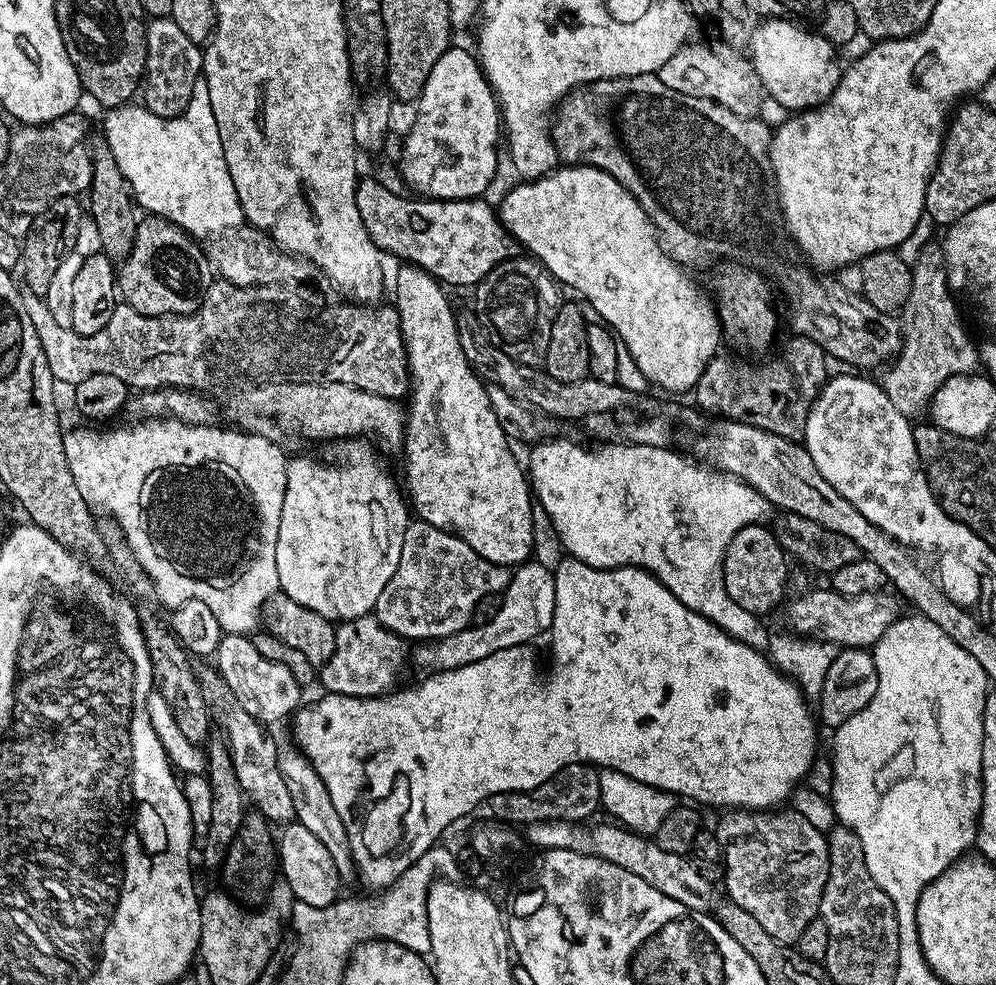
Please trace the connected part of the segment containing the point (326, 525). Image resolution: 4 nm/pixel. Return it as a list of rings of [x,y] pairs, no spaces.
[[[348,438],[341,443],[344,444],[340,448],[340,456],[344,459],[341,464],[323,464],[322,461],[315,460],[312,456],[295,457],[293,455],[289,459],[286,470],[286,490],[282,498],[282,518],[278,522],[278,546],[276,547],[280,592],[333,622],[357,620],[359,616],[367,616],[375,609],[382,590],[386,590],[386,582],[390,582],[390,578],[394,578],[394,570],[398,570],[398,558],[402,558],[402,538],[410,523],[410,508],[406,503],[406,496],[401,485],[399,488],[395,478],[388,476],[387,470],[376,461],[371,446],[364,440],[367,439]]]

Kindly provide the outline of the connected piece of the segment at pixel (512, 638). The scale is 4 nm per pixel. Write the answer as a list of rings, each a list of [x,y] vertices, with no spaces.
[[[529,559],[512,572],[512,581],[501,595],[501,606],[486,625],[469,626],[460,632],[444,636],[435,642],[424,642],[419,645],[416,660],[424,670],[443,670],[470,666],[470,661],[481,660],[490,654],[498,654],[498,650],[518,648],[531,645],[535,636],[549,631],[554,618],[554,590],[556,578],[554,572],[546,569],[536,559]]]

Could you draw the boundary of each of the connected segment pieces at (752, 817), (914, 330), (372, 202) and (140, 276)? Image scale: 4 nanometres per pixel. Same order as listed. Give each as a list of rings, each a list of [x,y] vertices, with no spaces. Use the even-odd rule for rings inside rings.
[[[728,810],[714,825],[714,831],[720,843],[727,899],[751,914],[770,938],[792,946],[811,920],[820,915],[823,888],[830,874],[830,853],[824,832],[820,833],[802,813],[784,811],[788,810]]]
[[[928,250],[913,265],[913,286],[902,309],[900,321],[904,345],[899,355],[880,378],[884,393],[909,418],[918,418],[931,405],[933,394],[951,376],[971,375],[979,367],[979,349],[975,346],[962,320],[960,310],[948,285],[943,253]]]
[[[375,175],[357,179],[356,205],[358,214],[366,226],[366,234],[375,242],[381,253],[397,256],[400,262],[415,264],[417,268],[426,270],[441,285],[472,284],[479,285],[480,281],[490,274],[492,268],[497,268],[504,260],[513,259],[517,255],[518,245],[500,219],[497,209],[487,204],[487,199],[475,200],[433,200],[431,198],[415,198],[411,200],[408,194],[395,196],[379,184]]]
[[[145,215],[132,253],[118,268],[123,303],[143,316],[189,316],[200,309],[206,290],[214,282],[214,269],[205,249],[203,252],[195,242],[168,217]]]

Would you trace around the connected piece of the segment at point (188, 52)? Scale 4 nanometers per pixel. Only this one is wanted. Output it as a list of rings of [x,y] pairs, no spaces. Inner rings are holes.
[[[152,18],[146,24],[147,60],[142,77],[143,107],[149,108],[158,118],[174,118],[186,110],[190,98],[198,91],[198,81],[204,67],[201,45],[195,44],[171,18]]]

